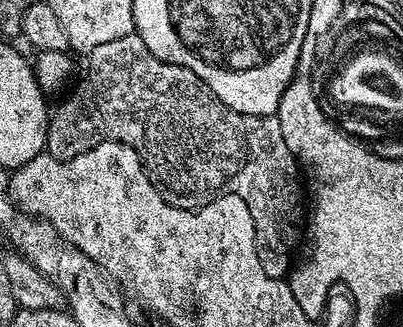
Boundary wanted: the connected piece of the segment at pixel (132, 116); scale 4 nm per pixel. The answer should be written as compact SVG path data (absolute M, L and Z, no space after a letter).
M137 32L128 36L120 36L120 40L111 40L109 44L100 44L100 48L92 48L92 52L85 55L84 62L86 62L86 67L83 70L81 67L80 77L73 83L72 89L61 99L63 102L58 107L53 107L50 123L46 129L45 153L51 154L56 160L72 160L76 156L88 152L97 142L128 144L140 156L142 166L146 169L146 175L164 196L164 200L182 210L196 210L199 206L205 206L211 197L212 191L210 189L213 188L214 182L227 182L230 185L227 187L233 193L240 195L244 204L248 204L248 212L252 212L252 224L256 228L256 256L260 256L260 268L264 268L267 276L285 279L292 269L290 253L293 252L294 245L298 242L298 221L301 218L303 221L304 218L304 182L300 177L300 167L295 162L288 144L284 144L284 132L280 132L280 120L277 116L272 114L241 114L228 108L228 104L221 102L216 96L216 92L212 92L212 88L208 88L208 84L204 84L204 80L200 80L200 76L196 76L196 72L183 66L168 64L164 60L152 56L152 52L148 52L144 40L140 40Z

